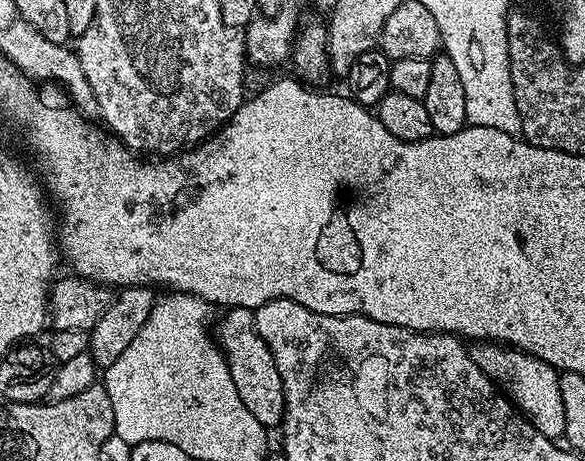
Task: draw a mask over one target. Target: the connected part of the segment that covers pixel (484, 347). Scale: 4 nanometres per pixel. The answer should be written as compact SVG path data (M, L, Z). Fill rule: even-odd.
M481 340L474 346L477 347L472 347L471 353L475 364L479 364L479 368L493 381L498 391L506 395L509 401L528 418L533 427L539 432L543 432L543 436L554 440L564 439L567 416L563 412L563 396L559 392L559 371L535 356L524 354L516 348L506 348L496 342Z

